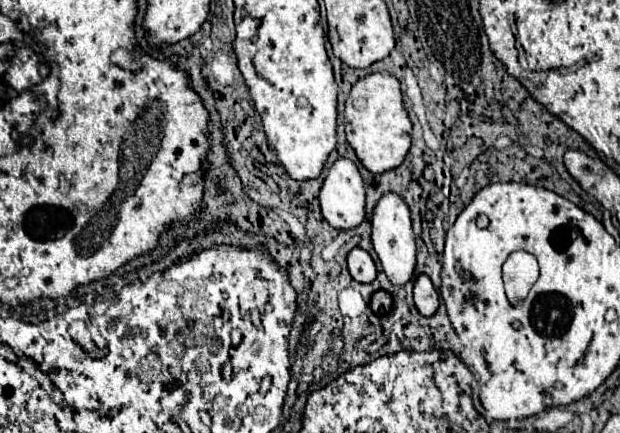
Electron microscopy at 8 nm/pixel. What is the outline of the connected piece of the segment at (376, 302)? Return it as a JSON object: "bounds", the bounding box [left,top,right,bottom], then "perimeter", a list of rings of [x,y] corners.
{"bounds":[371,289,393,315],"perimeter":[[[379,289],[379,291],[375,291],[373,293],[373,297],[371,297],[371,309],[373,309],[373,313],[375,315],[387,315],[389,311],[391,311],[391,305],[393,305],[393,299],[391,299],[391,295],[387,293],[387,291],[383,291],[383,289]]]}

